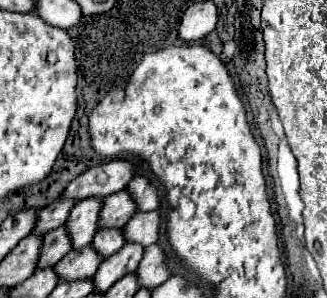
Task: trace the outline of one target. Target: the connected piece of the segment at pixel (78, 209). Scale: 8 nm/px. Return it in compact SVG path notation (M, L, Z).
M81 200L71 208L65 228L71 238L71 246L75 250L91 244L93 234L97 232L99 208L101 208L101 200Z

